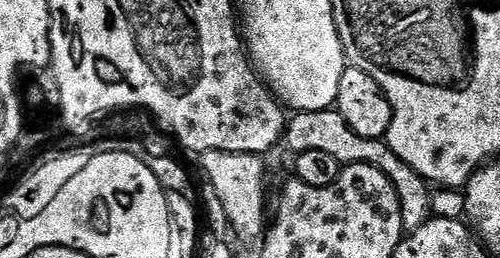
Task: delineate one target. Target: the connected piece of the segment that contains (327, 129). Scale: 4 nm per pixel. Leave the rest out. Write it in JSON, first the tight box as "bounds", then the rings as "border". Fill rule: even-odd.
{"bounds":[282,108,433,234],"border":[[[335,108],[293,112],[287,118],[282,141],[285,146],[288,144],[292,148],[293,154],[302,151],[322,151],[334,155],[334,159],[338,159],[341,166],[373,165],[378,167],[378,171],[382,171],[386,179],[390,179],[390,183],[394,183],[398,191],[405,234],[418,231],[433,216],[431,193],[433,190],[429,182],[425,181],[422,175],[418,175],[418,171],[410,167],[410,163],[402,163],[402,159],[398,159],[398,155],[394,155],[394,151],[383,140],[362,139],[362,135],[350,131],[346,119],[342,119],[342,115]]]}

